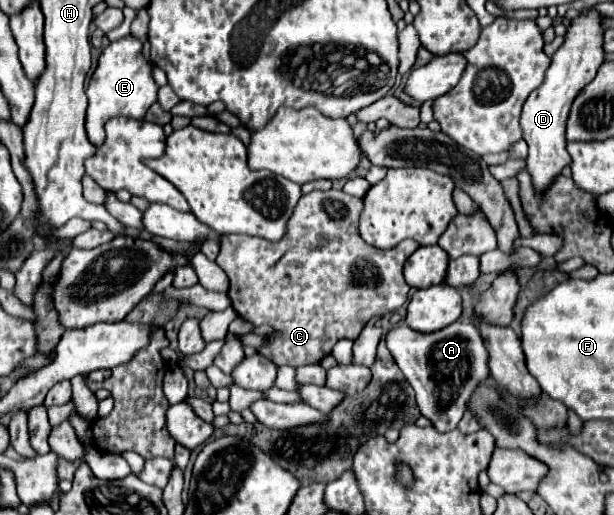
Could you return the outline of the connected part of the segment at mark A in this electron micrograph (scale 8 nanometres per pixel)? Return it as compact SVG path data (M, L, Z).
M460 318L430 334L416 332L402 322L386 334L386 346L414 388L420 412L432 420L432 426L438 432L450 432L456 428L472 398L470 394L474 394L474 390L490 376L486 346L470 318Z

